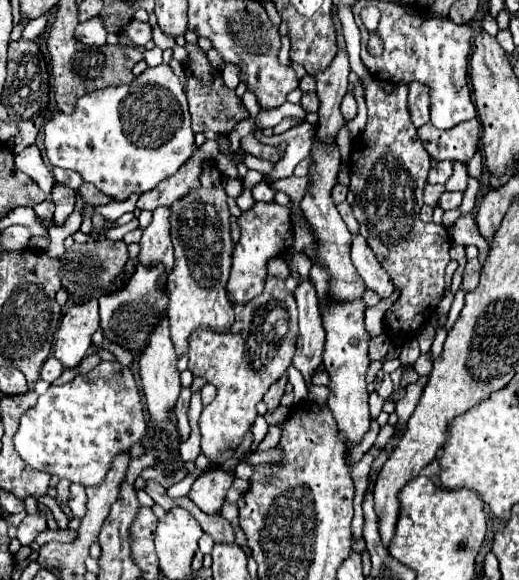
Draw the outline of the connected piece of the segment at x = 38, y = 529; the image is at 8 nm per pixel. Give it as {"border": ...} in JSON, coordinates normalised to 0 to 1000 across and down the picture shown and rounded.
{"border":[[[77,881],[73,888],[54,888],[39,905],[35,905],[35,922],[31,929],[39,933],[39,940],[62,940],[69,922],[81,919],[89,912],[89,891]]]}

